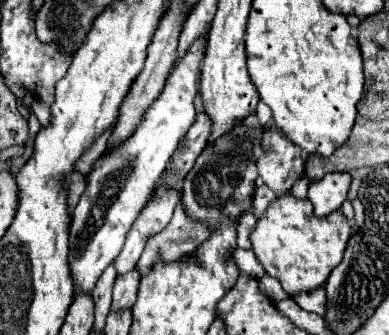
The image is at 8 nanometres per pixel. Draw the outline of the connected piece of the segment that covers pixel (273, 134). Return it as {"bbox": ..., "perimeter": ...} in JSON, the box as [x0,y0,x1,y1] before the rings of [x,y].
{"bbox":[257,120,303,196],"perimeter":[[[269,120],[265,124],[265,156],[257,160],[259,176],[263,182],[279,196],[289,194],[289,188],[301,178],[303,174],[303,152],[295,144],[289,144],[285,136],[281,136],[281,130]]]}

